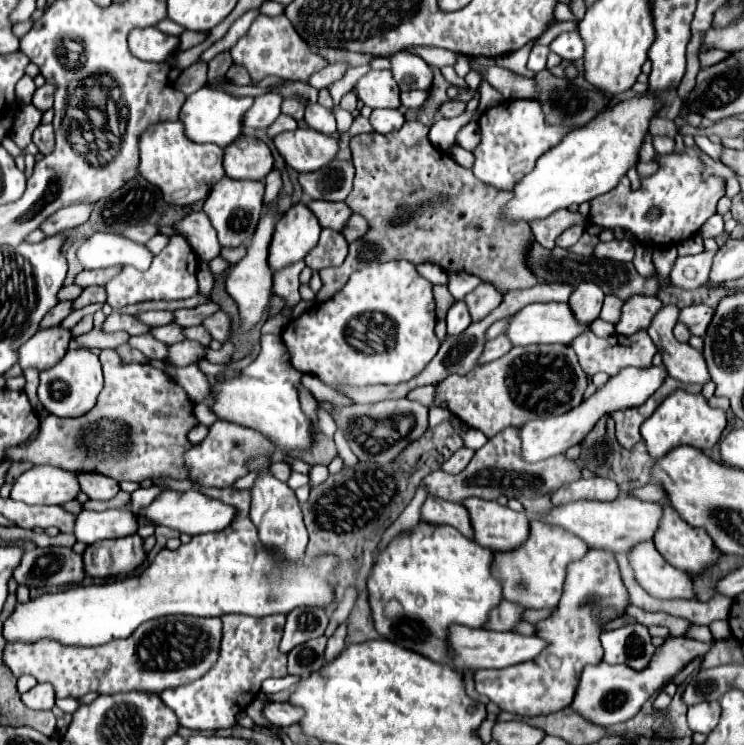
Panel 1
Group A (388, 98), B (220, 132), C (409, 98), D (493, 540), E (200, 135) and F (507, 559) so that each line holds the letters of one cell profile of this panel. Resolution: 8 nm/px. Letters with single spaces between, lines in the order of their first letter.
A
B E
C
D
F

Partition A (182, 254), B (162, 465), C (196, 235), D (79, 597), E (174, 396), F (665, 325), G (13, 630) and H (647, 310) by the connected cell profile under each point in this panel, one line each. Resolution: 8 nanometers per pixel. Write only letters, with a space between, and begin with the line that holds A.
A
B E
C
D G
F
H

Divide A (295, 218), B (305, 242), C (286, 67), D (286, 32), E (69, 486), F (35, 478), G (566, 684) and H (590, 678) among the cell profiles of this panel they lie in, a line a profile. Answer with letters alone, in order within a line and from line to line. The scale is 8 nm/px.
A B
C D
E F
G
H

